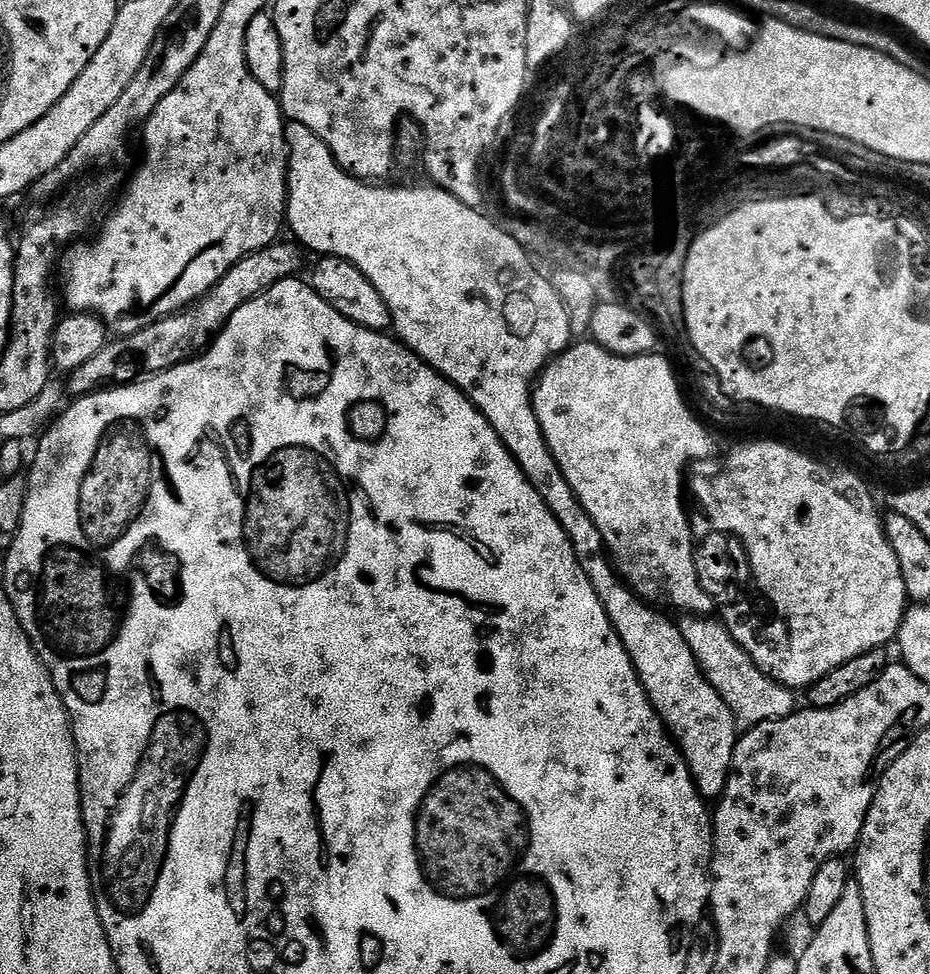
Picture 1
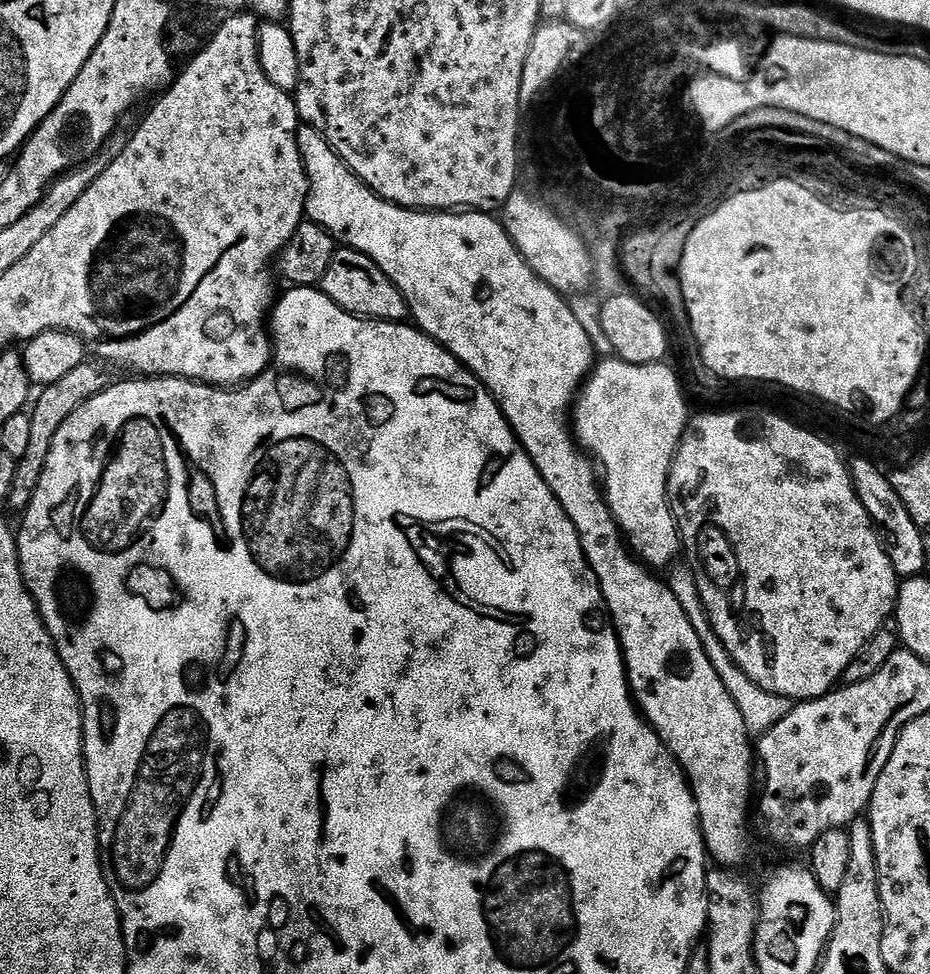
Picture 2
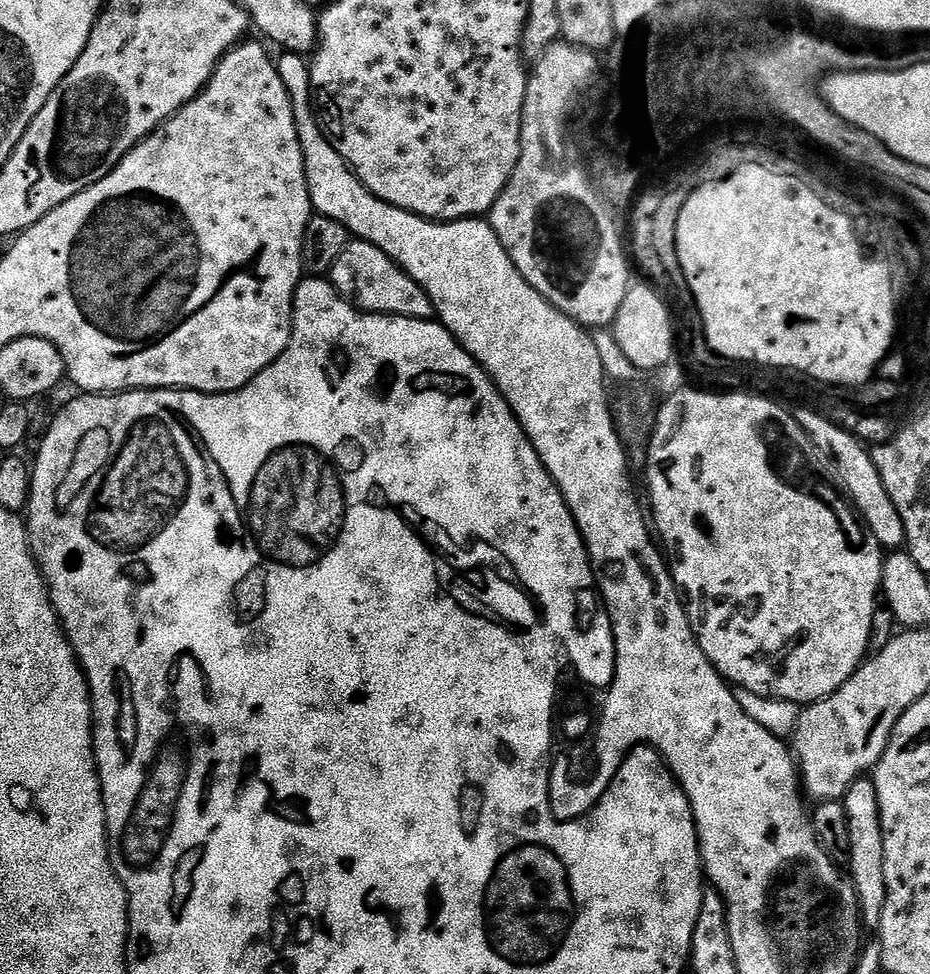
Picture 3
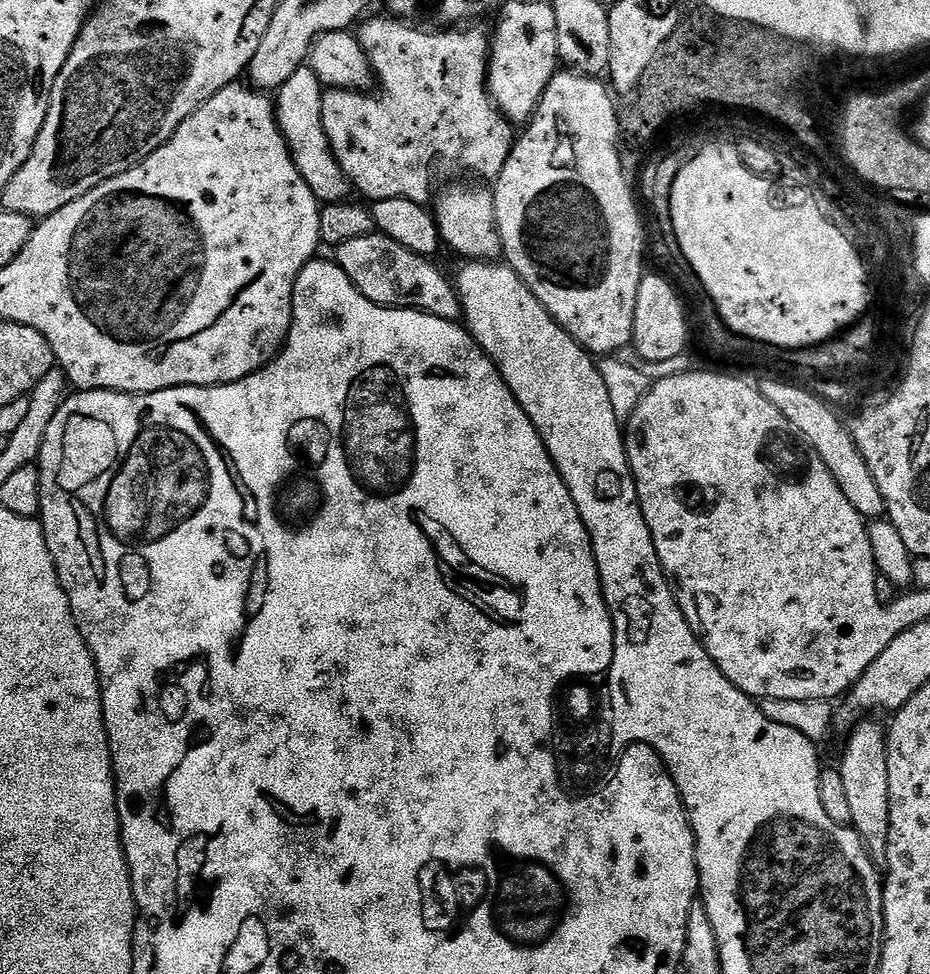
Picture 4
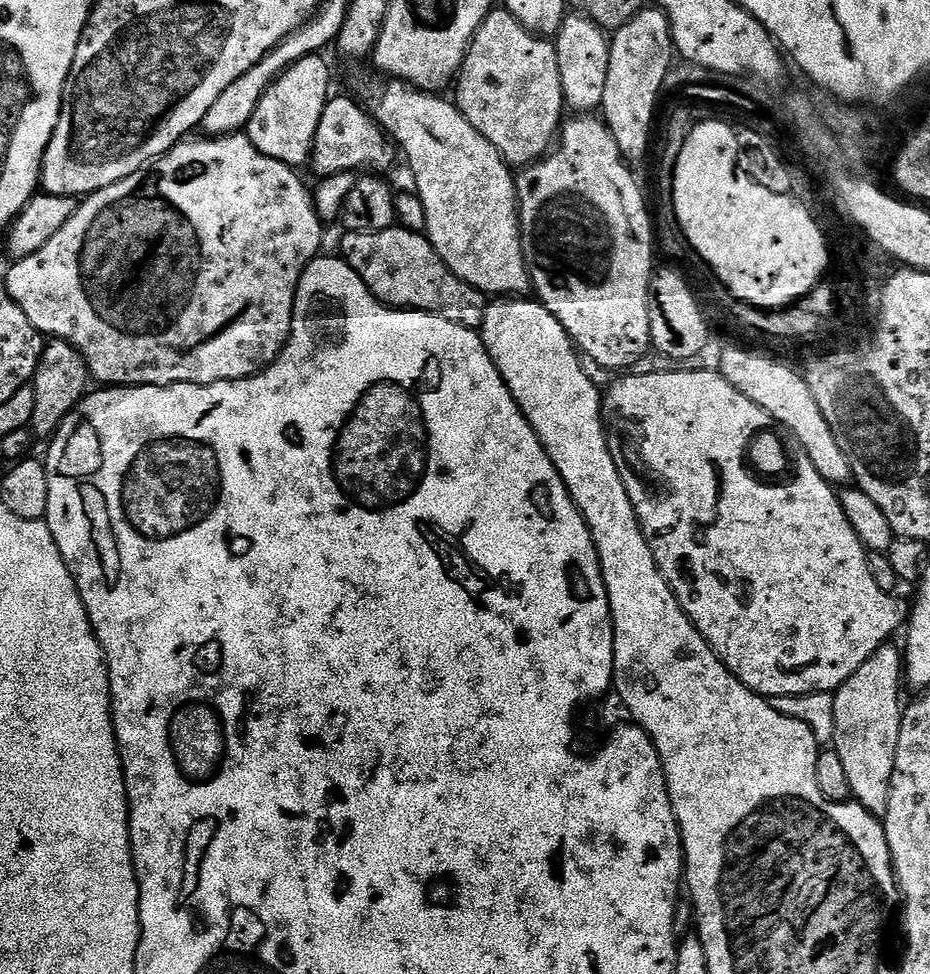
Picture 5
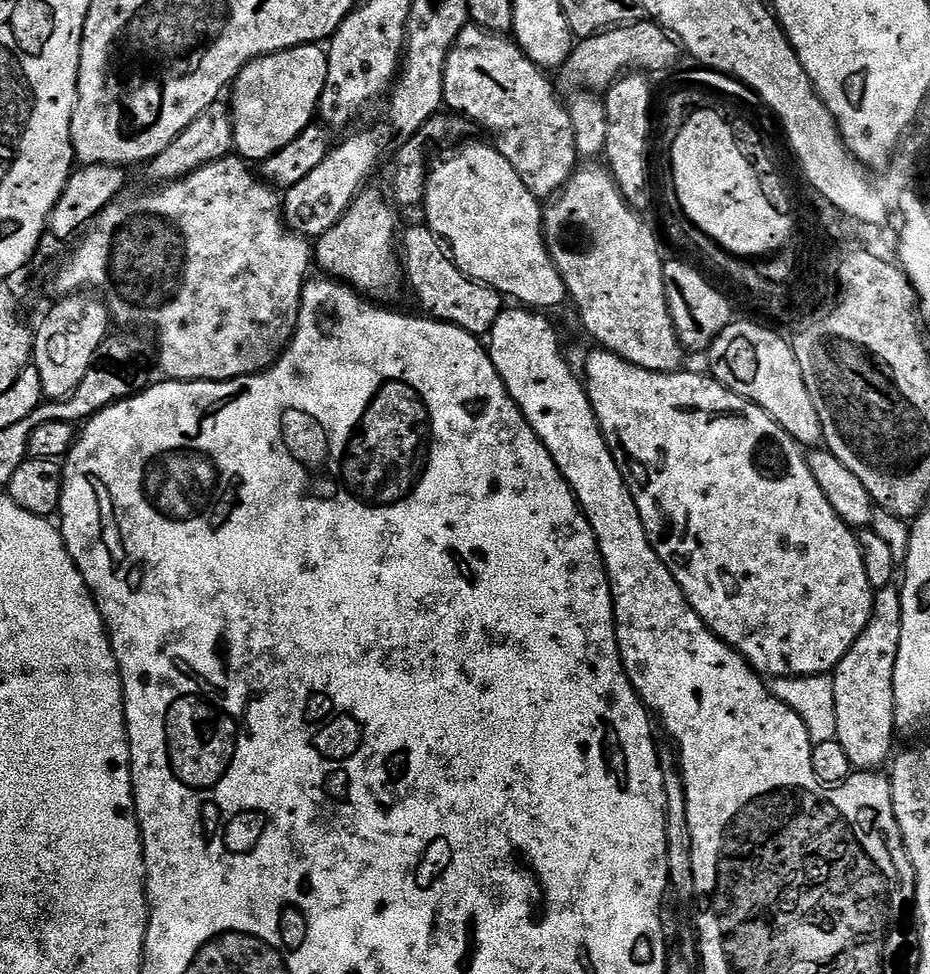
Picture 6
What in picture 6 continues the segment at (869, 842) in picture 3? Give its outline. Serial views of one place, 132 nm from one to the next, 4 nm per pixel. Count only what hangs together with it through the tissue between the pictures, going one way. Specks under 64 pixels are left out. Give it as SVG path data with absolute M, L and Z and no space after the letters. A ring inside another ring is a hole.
M889 586L881 588L873 595L870 622L862 634L846 650L842 662L834 670L834 710L838 714L836 741L846 750L853 769L880 770L889 763L892 752L892 739L897 739L896 719L894 718L894 666L898 662L898 642L902 642L902 602L900 588Z

